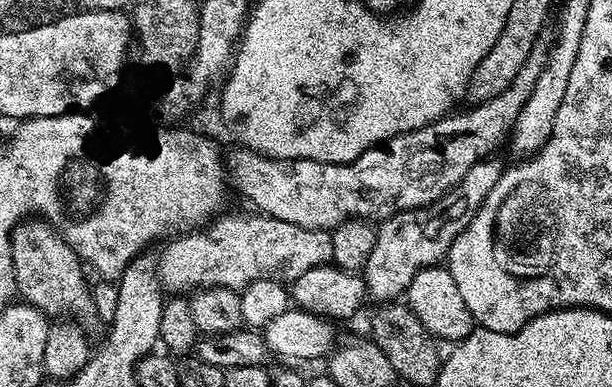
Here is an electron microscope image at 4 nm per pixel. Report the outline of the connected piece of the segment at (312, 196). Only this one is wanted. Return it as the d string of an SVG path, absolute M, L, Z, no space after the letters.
M540 36L536 39L529 52L529 58L525 60L525 64L521 64L521 72L513 76L513 84L509 84L509 88L505 88L501 96L493 96L493 100L472 105L472 110L467 110L464 114L451 112L438 118L436 122L429 123L428 126L398 134L382 146L365 151L352 162L318 162L304 158L287 161L282 158L267 158L255 150L238 148L239 150L233 151L231 155L226 155L226 177L234 189L236 186L255 205L252 207L256 211L266 214L269 218L285 220L289 224L297 224L310 230L330 232L351 218L382 220L392 218L402 210L422 210L424 206L452 190L465 176L465 172L473 168L473 164L498 151L495 149L510 135L517 116L521 116L521 108L525 108L525 100L529 100L533 87L541 77L541 71L545 69L548 49L549 42L546 37Z

